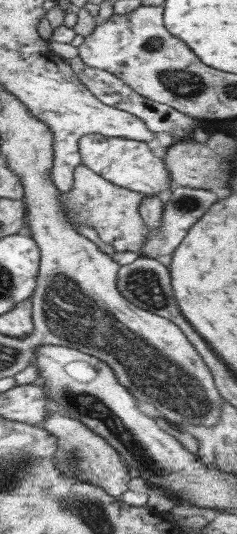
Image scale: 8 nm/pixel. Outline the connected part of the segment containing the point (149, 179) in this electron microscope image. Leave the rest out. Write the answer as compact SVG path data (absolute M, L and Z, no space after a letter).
M89 133L79 138L77 147L80 163L114 186L129 189L143 196L157 195L161 198L165 198L172 188L169 183L169 172L163 164L161 155L159 156L150 144Z

